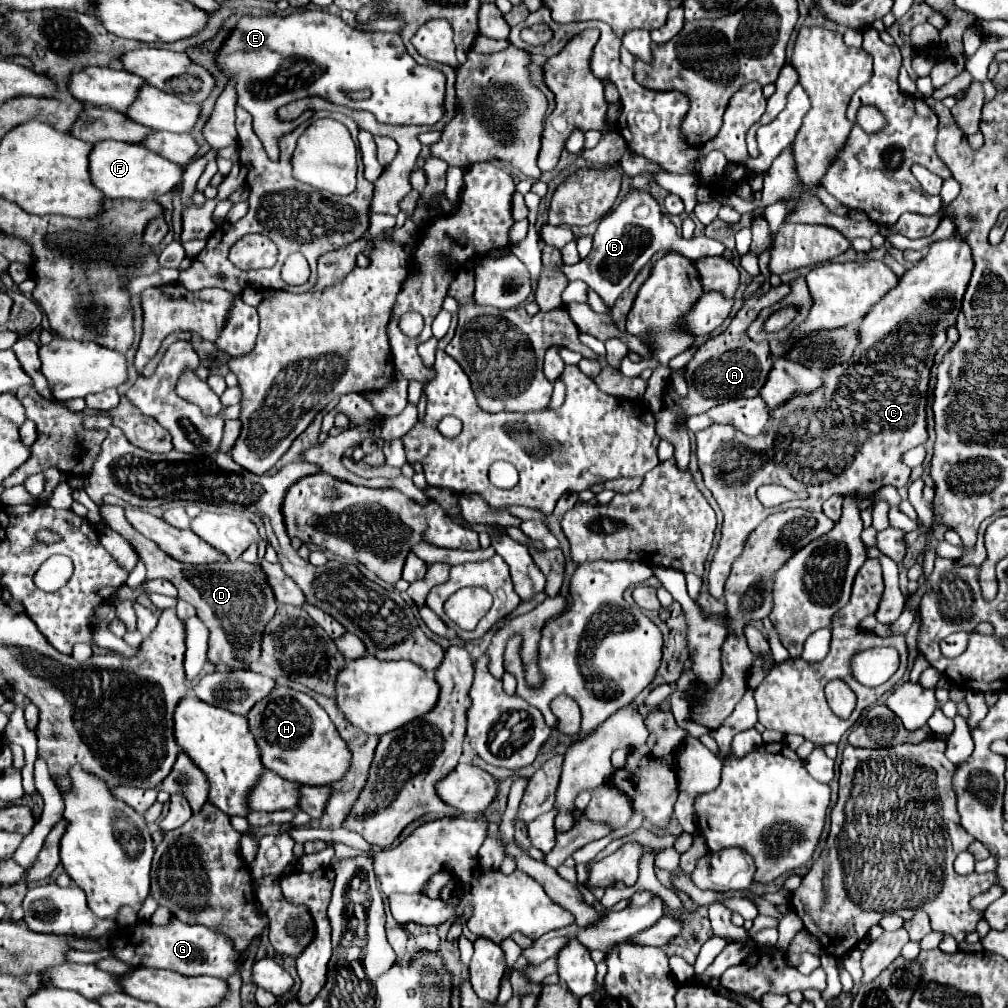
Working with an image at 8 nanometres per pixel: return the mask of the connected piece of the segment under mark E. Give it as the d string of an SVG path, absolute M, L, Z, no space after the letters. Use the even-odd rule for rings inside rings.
M301 9L293 11L285 17L281 15L243 15L239 25L231 31L231 35L223 41L219 51L215 53L215 67L227 79L227 83L235 85L237 105L243 107L253 117L253 129L259 137L281 137L299 121L281 123L277 119L277 107L283 107L295 99L319 95L335 105L343 105L349 109L369 111L375 115L379 123L389 125L433 125L443 115L443 95L445 95L445 75L433 67L419 65L403 47L403 41L397 33L383 31L357 31L349 23L345 23L339 15L331 15L325 9ZM371 89L371 99L367 101L351 101L343 95L343 91L359 91Z

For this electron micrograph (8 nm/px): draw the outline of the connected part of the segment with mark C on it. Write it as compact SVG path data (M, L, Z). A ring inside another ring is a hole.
M959 235L935 241L929 253L913 269L905 271L899 283L863 317L857 327L859 345L853 357L841 365L833 365L831 381L829 373L823 375L823 387L819 391L795 395L783 407L771 409L771 419L763 435L755 439L743 435L737 427L717 423L695 435L695 453L705 487L713 493L723 513L719 549L707 573L711 597L723 597L723 581L729 575L731 563L741 553L747 535L767 515L785 507L821 511L823 501L831 495L863 497L875 495L885 485L893 485L895 489L907 485L911 467L901 457L929 439L925 407L929 401L931 369L937 351L947 341L945 331L957 323L971 269L969 245ZM811 405L833 407L819 415L819 411L811 411ZM801 461L821 461L821 483L809 485L801 481L803 475L797 471L805 467L799 465ZM767 483L783 485L793 493L807 491L809 499L793 499L779 509L767 509L755 497L757 487Z

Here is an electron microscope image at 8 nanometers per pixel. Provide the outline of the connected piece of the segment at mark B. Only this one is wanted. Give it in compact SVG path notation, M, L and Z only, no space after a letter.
M631 191L617 209L609 211L597 227L597 233L593 237L593 251L589 253L587 259L579 261L577 265L563 267L563 273L567 275L569 281L581 279L589 287L593 287L603 303L613 309L617 297L631 285L639 269L653 257L655 251L659 249L673 249L679 251L681 255L689 259L701 259L701 257L715 257L725 251L723 243L709 239L709 237L693 237L693 239L683 239L675 233L675 225L661 213L661 207L657 201L643 193L643 191Z

